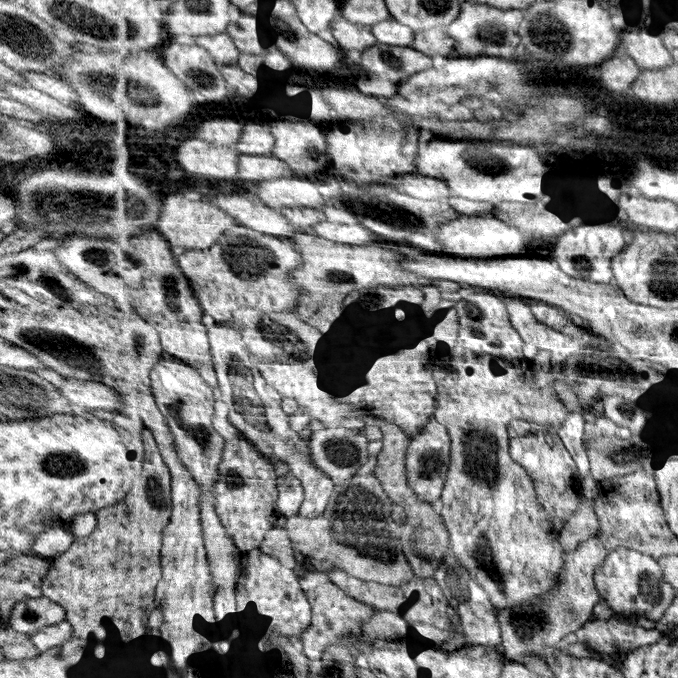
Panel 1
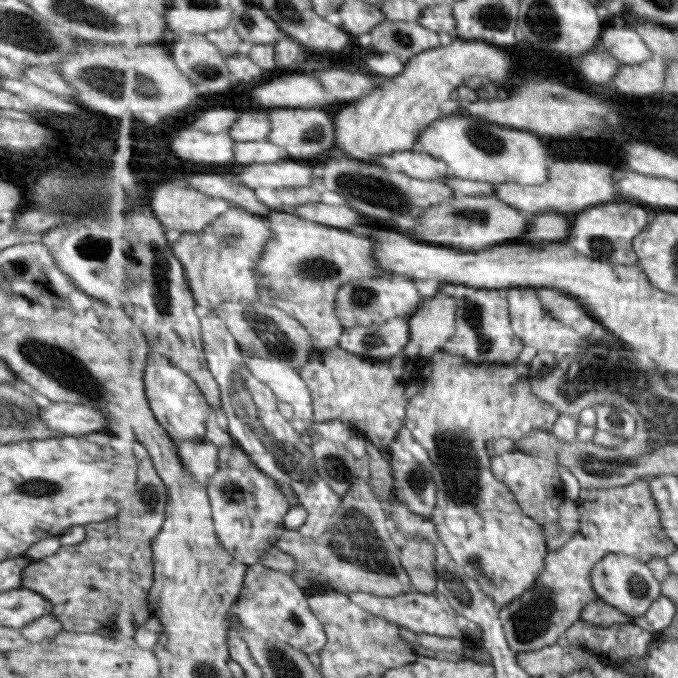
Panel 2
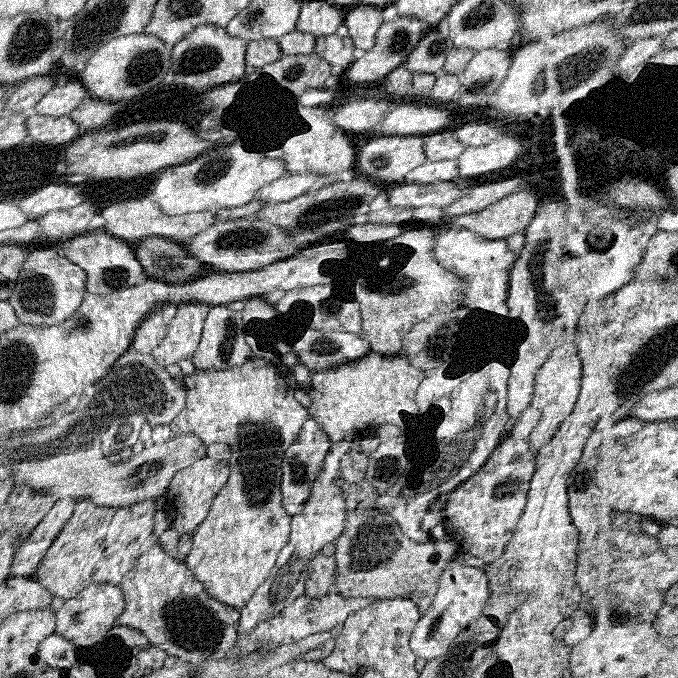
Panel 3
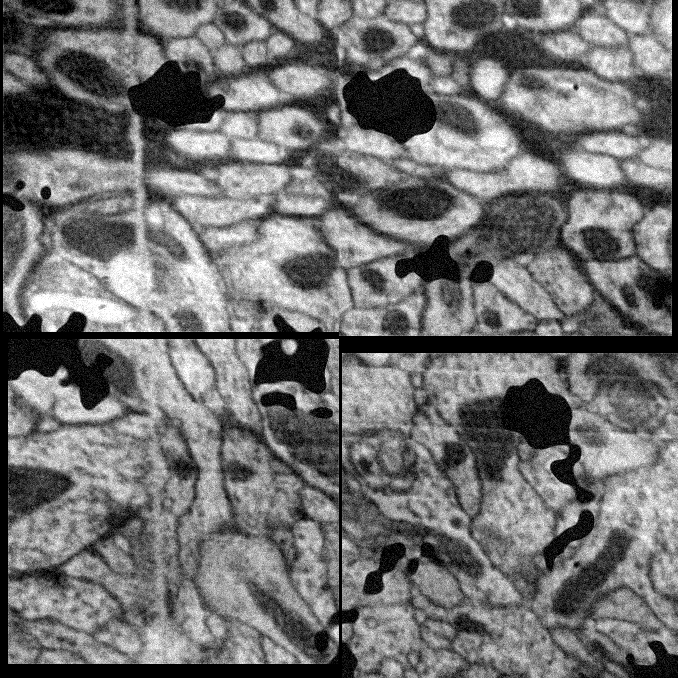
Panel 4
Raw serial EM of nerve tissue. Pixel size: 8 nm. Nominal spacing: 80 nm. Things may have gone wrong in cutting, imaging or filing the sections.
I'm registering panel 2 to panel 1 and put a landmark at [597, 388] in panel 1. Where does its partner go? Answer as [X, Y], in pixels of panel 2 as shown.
[593, 395]

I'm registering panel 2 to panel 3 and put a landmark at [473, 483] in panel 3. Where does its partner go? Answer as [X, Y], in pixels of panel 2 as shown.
[261, 486]

